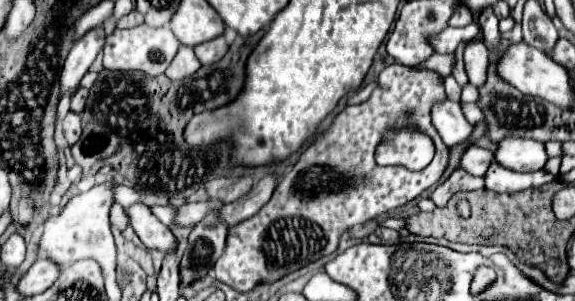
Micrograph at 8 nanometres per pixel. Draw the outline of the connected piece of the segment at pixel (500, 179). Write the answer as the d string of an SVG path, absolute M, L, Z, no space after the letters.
M491 162L491 168L483 176L485 188L493 192L519 192L535 188L539 184L539 172L515 172Z

